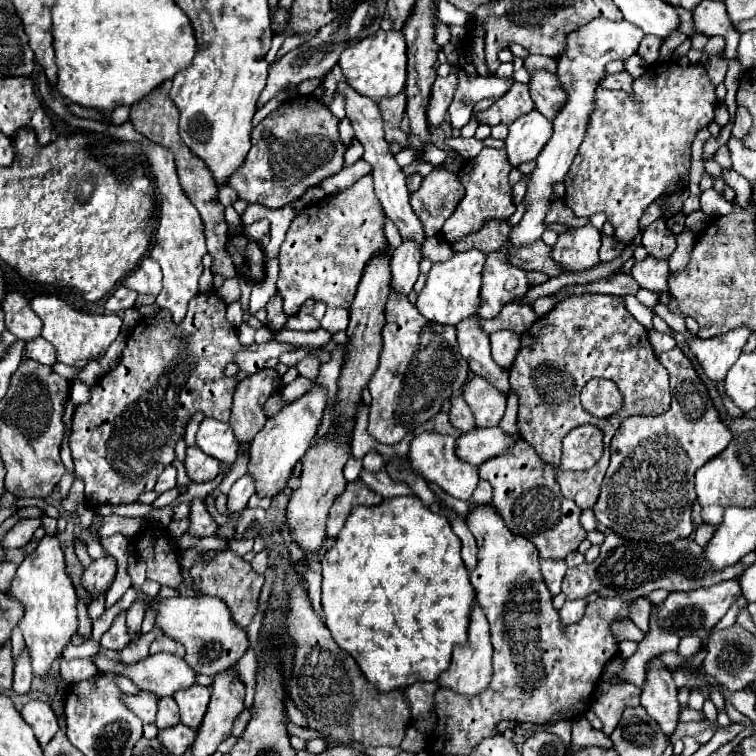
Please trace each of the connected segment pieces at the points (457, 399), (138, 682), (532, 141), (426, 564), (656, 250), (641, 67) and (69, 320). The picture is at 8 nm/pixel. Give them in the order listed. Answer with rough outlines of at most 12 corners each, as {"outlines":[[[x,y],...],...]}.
{"outlines":[[[460,394],[450,398],[452,426],[460,432],[474,430],[472,410]],[[166,652],[122,664],[96,656],[102,672],[130,678],[158,698],[196,682],[184,660]],[[538,110],[518,118],[506,138],[508,162],[536,160],[552,136]],[[356,506],[322,558],[380,692],[436,680],[476,596],[446,516]],[[664,218],[644,230],[642,246],[654,258],[670,258],[676,240]],[[638,54],[624,60],[632,78],[646,72],[646,62]],[[36,296],[42,338],[58,362],[84,368],[120,334],[122,318],[82,314]]]}

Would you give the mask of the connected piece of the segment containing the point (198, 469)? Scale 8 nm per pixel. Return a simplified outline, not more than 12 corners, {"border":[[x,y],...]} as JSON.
{"border":[[198,446],[186,450],[186,472],[192,482],[218,476],[220,462]]}

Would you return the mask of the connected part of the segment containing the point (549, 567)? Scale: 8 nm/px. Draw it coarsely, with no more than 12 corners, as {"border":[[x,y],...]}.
{"border":[[540,560],[548,590],[560,594],[566,572],[564,560]]}

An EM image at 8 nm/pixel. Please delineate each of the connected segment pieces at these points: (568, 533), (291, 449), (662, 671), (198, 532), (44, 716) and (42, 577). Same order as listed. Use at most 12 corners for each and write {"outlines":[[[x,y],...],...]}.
{"outlines":[[[528,442],[480,464],[494,508],[540,558],[586,538],[582,510]],[[314,384],[256,434],[248,472],[274,496],[310,448],[328,402]],[[654,658],[642,706],[666,736],[678,724],[680,704],[672,672]],[[192,500],[186,534],[196,538],[216,534],[218,524],[204,500]],[[30,700],[22,718],[46,746],[58,728],[50,704]],[[56,536],[18,566],[10,594],[34,676],[78,628],[76,590]]]}

